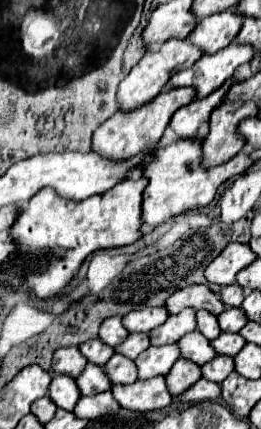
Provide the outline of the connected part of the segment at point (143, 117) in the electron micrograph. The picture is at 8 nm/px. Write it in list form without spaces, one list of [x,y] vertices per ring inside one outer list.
[[[175,88],[175,90],[165,90],[159,96],[155,96],[149,104],[145,104],[139,112],[117,112],[109,120],[105,120],[93,134],[91,142],[91,152],[99,154],[101,158],[123,162],[129,158],[135,158],[147,150],[151,150],[163,136],[167,122],[171,120],[171,114],[179,110],[181,106],[189,104],[195,98],[195,90],[191,88]]]

